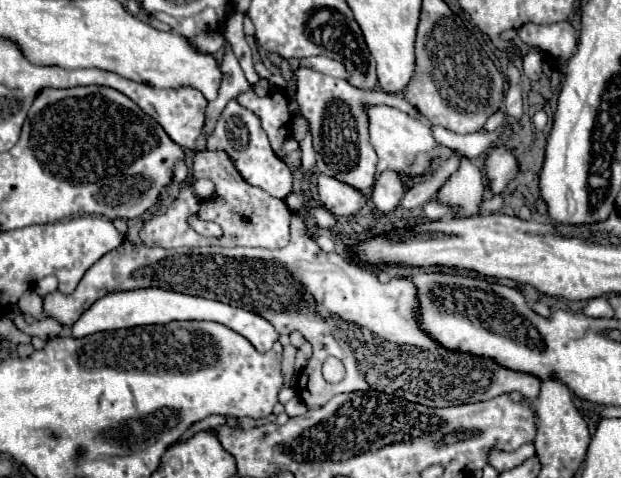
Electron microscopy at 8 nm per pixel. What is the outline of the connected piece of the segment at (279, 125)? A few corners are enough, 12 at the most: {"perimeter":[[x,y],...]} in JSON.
{"perimeter":[[249,90],[237,102],[267,132],[273,150],[291,136],[287,98],[273,92],[257,98]]}

